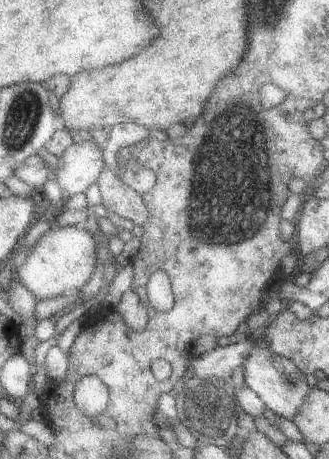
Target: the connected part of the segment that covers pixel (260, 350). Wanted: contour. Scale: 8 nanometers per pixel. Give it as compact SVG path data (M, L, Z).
M263 342L256 343L243 361L244 384L249 387L277 417L291 419L298 412L299 405L311 390L305 375L288 358L271 352Z

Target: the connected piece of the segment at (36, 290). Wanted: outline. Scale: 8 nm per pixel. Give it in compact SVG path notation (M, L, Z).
M53 225L31 246L28 257L17 267L20 280L37 298L55 298L81 292L94 272L96 245L81 225Z

